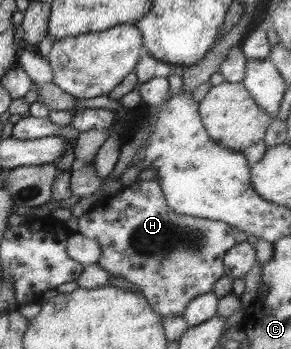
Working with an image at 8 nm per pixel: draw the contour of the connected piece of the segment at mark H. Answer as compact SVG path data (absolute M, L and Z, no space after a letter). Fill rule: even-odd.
M156 180L136 181L124 187L115 196L100 197L84 215L76 218L78 232L95 239L101 247L98 265L112 276L123 277L133 283L160 315L182 316L186 307L200 295L212 292L214 283L225 275L223 264L226 252L237 243L246 242L248 234L237 227L210 218L179 214L165 201L160 182Z

